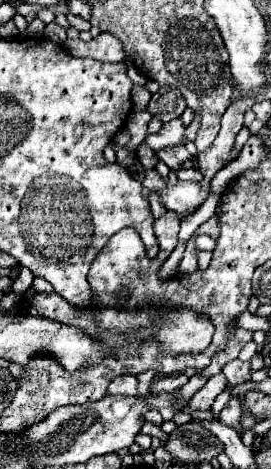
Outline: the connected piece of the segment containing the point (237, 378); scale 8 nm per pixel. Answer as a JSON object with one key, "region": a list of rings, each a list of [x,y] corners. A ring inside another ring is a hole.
{"region":[[[234,359],[234,361],[226,363],[226,367],[222,369],[222,373],[224,373],[224,377],[228,379],[230,385],[240,385],[240,383],[244,383],[244,381],[250,381],[250,377],[252,377],[252,367],[250,367],[250,363],[246,363],[246,361]]]}

